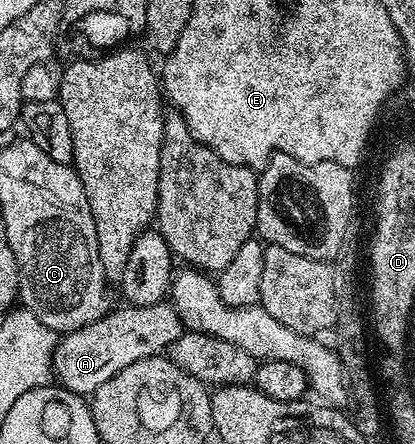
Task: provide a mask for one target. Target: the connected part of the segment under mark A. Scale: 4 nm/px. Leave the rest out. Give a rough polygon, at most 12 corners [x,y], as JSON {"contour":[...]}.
{"contour":[[166,300],[112,308],[56,340],[62,388],[95,393],[184,332]]}

